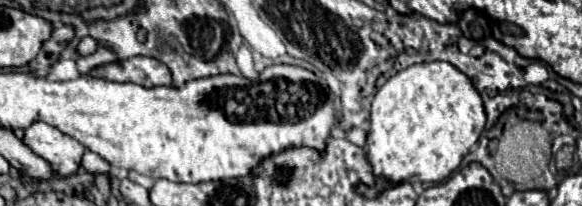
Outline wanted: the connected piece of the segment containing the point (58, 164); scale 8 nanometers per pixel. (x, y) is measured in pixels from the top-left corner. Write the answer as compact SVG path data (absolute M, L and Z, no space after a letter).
M43 121L31 123L25 129L23 143L35 155L43 157L51 165L51 169L61 177L73 175L79 169L79 163L85 151L85 147L79 141L75 141L73 137L61 133L59 129Z

